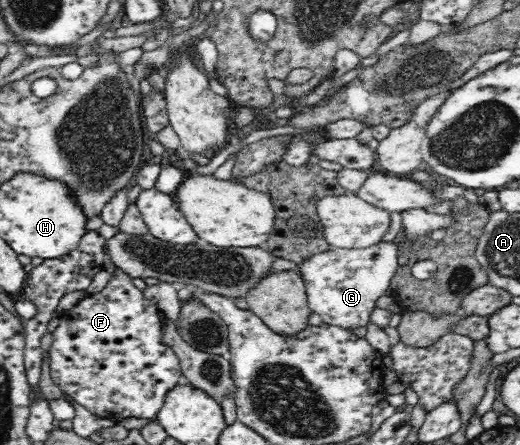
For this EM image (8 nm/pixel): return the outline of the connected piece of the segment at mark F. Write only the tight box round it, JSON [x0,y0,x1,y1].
[48,269,183,424]

